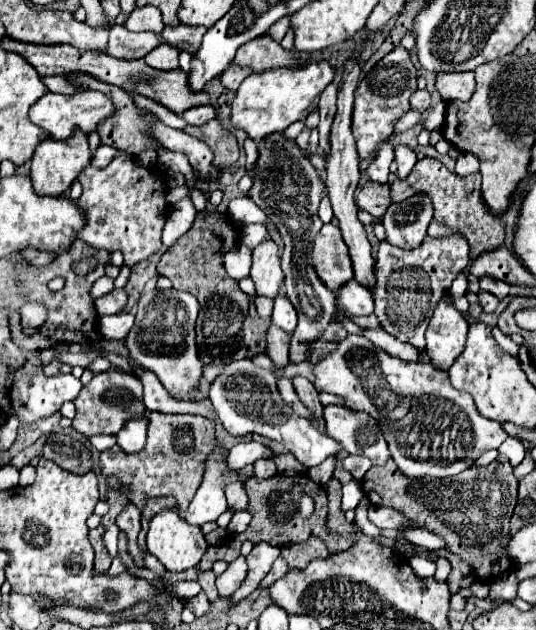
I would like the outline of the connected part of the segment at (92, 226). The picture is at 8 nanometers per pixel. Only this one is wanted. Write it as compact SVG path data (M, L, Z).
M117 150L119 156L105 168L85 168L79 174L83 194L79 206L87 212L87 226L79 238L93 248L107 252L121 250L129 268L161 250L161 232L169 214L169 184L151 168L137 164L135 156Z

